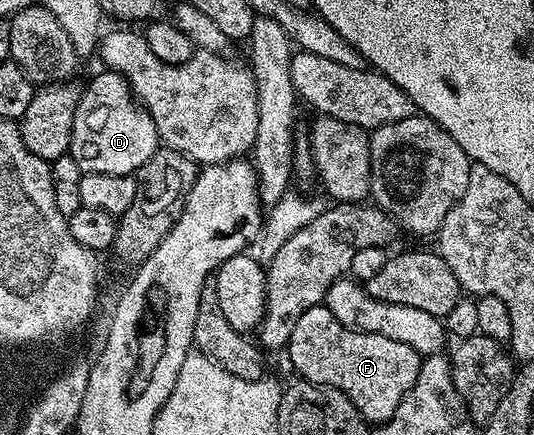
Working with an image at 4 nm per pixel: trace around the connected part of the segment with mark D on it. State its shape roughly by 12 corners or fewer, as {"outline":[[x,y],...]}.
{"outline":[[115,70],[83,85],[70,155],[131,176],[161,147]]}

